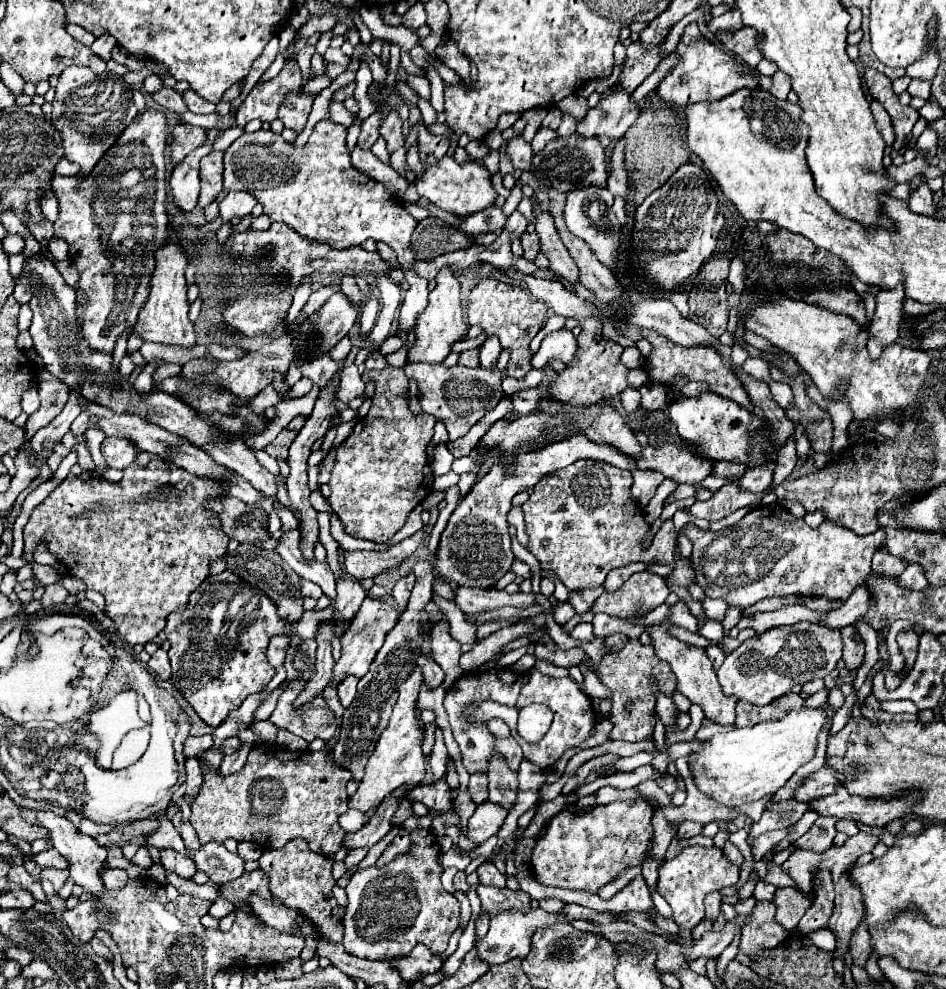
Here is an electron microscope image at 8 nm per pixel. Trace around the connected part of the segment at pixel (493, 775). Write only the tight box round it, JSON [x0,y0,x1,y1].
[488,760,518,810]

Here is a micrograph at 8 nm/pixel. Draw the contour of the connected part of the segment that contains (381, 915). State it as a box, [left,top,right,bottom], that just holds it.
[344,830,460,960]

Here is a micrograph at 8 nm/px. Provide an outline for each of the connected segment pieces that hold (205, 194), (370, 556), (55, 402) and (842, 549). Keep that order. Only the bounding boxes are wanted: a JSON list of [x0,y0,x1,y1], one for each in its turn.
[[198,152,222,208],[344,528,426,580],[18,370,70,464],[684,504,882,608]]

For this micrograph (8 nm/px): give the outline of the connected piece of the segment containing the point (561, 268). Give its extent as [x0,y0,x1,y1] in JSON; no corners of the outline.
[534,206,578,284]

